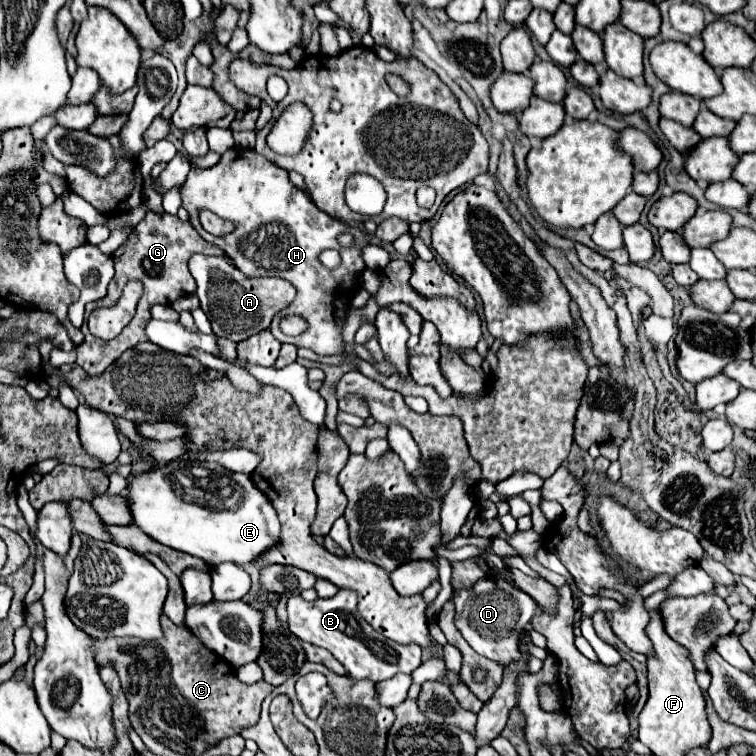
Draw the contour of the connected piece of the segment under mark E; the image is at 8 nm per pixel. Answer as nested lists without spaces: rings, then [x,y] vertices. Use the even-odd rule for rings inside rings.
[[[171,462],[155,472],[145,470],[143,474],[133,478],[129,500],[131,500],[133,520],[141,530],[145,530],[145,534],[149,534],[157,542],[167,544],[175,550],[203,558],[209,566],[217,566],[223,562],[233,562],[237,566],[243,566],[247,562],[257,560],[263,552],[267,552],[269,548],[281,542],[281,536],[279,536],[281,522],[269,498],[253,484],[249,474],[229,472],[227,468],[221,468],[221,464]]]

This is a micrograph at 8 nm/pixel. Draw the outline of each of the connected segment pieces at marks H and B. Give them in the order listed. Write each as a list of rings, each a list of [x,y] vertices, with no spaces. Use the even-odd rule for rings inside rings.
[[[231,148],[213,168],[191,168],[181,196],[183,208],[189,212],[191,224],[201,234],[201,238],[221,246],[245,276],[279,276],[295,286],[295,300],[273,318],[269,328],[279,342],[311,348],[319,356],[345,352],[341,332],[345,326],[345,314],[351,306],[351,298],[359,290],[355,286],[359,284],[361,272],[365,270],[361,250],[371,240],[367,232],[363,232],[359,226],[347,226],[341,220],[335,220],[329,214],[321,212],[311,200],[305,200],[305,192],[301,188],[293,186],[288,171],[253,150]],[[201,210],[211,210],[221,218],[233,220],[237,224],[235,232],[225,238],[211,236],[199,224]],[[341,232],[351,232],[357,240],[357,246],[341,248],[337,244],[337,234]],[[325,248],[335,248],[341,254],[343,262],[339,268],[327,270],[319,264],[317,256]],[[287,314],[303,316],[309,322],[309,328],[299,336],[285,336],[279,330],[279,319]]]
[[[339,590],[333,598],[317,598],[305,602],[301,596],[287,598],[289,628],[303,642],[329,650],[349,672],[349,678],[369,678],[373,682],[387,680],[399,672],[411,674],[421,664],[421,648],[417,644],[395,644],[381,636],[373,626],[367,624],[357,612],[357,598],[349,590]]]

